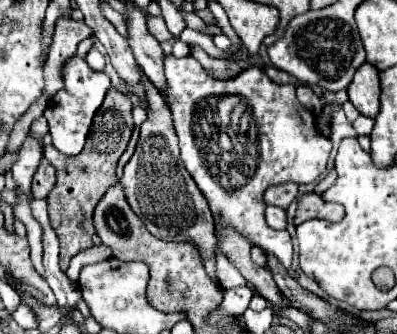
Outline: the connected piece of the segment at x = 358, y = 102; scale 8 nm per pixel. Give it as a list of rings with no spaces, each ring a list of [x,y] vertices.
[[[364,63],[358,67],[350,87],[348,95],[352,105],[366,117],[378,115],[378,97],[380,97],[380,79],[378,69],[370,63]]]

